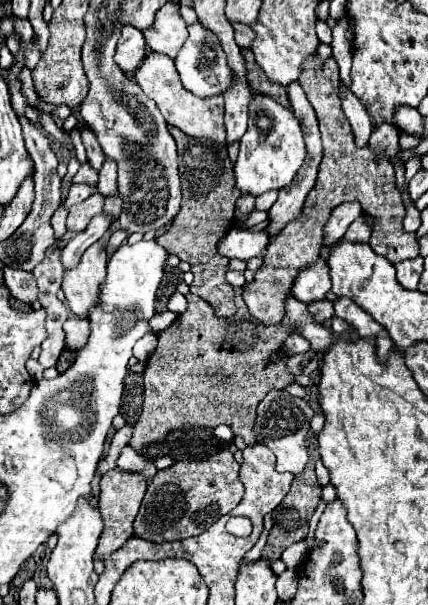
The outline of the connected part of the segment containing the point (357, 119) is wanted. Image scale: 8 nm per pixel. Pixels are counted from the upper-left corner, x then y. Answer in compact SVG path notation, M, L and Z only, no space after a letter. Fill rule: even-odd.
M339 82L339 98L341 98L343 114L347 116L347 120L351 124L351 130L355 136L355 146L357 148L367 146L367 140L371 136L371 122L369 122L365 106L361 104L361 100L357 100L357 96L351 94L351 90L343 82Z

